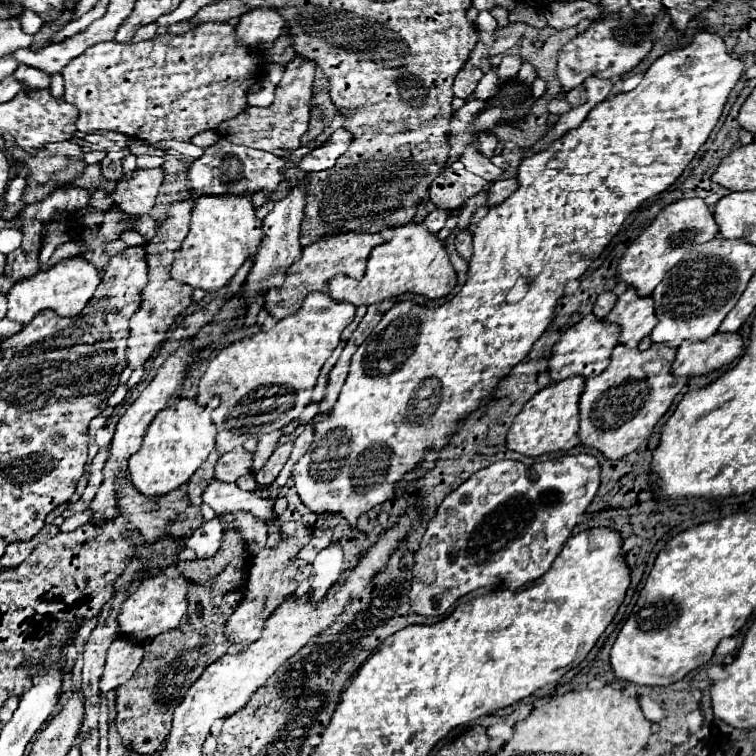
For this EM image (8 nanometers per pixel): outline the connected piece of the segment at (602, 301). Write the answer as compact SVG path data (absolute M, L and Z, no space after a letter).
M607 291L607 293L601 293L599 297L597 297L597 301L595 301L595 307L593 307L593 315L597 317L597 319L603 319L611 309L613 309L613 305L615 305L615 301L617 301L617 295L613 293L613 291Z

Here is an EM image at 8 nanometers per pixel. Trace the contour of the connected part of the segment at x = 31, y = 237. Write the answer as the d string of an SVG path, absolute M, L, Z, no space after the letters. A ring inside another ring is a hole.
M35 219L23 221L23 243L19 249L7 255L5 273L15 281L33 277L39 271L39 247L41 247L41 223ZM37 225L37 227L33 227Z

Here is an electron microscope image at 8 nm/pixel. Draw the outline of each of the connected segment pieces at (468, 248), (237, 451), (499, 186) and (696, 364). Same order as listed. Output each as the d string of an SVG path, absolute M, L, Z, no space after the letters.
M463 229L463 231L459 231L457 233L457 237L455 237L455 247L457 247L457 253L465 259L465 261L469 261L471 259L471 255L473 255L473 235L471 235L471 231L469 229Z
M235 447L231 453L225 453L219 457L215 465L215 477L219 481L233 483L241 475L251 471L251 461L253 461L253 455L249 451L245 451L243 447Z
M517 177L499 179L497 183L493 183L493 187L491 187L491 191L489 191L489 199L487 199L485 205L499 205L499 203L505 201L515 189L517 189Z
M715 333L697 343L683 341L677 349L671 373L685 377L701 377L721 369L741 355L743 339L739 333Z

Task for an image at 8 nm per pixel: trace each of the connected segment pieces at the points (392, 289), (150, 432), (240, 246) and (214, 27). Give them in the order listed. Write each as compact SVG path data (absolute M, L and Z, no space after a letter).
M409 223L393 229L393 233L395 235L389 243L373 249L367 263L367 273L361 281L351 279L343 273L335 275L329 281L329 295L333 297L333 301L349 301L351 305L359 307L373 305L405 293L423 295L427 299L441 299L453 291L453 287L457 285L457 273L447 257L445 245L437 239L437 235L429 233L423 223Z
M177 399L171 409L157 413L143 435L141 449L129 459L129 477L139 493L147 497L161 497L191 479L191 475L215 449L217 429L211 421L211 411L217 405L219 399L211 399L205 407L199 407L193 399Z
M199 197L195 201L189 233L181 251L175 255L171 277L193 289L219 291L229 285L237 269L251 259L263 239L261 221L255 217L255 207L249 197Z
M205 23L199 27L193 27L191 31L187 31L187 35L169 35L163 33L155 39L131 45L131 43L115 43L115 41L107 41L107 43L97 43L93 47L89 47L83 55L75 57L63 71L63 81L65 81L65 101L69 101L71 105L77 107L79 111L79 119L77 119L77 129L83 133L97 133L97 131L117 131L129 137L137 137L143 139L147 143L159 143L159 141L191 141L197 133L209 131L209 129L217 129L221 121L237 117L237 113L241 113L247 107L247 91L255 85L257 81L257 63L251 61L251 49L245 49L243 45L239 45L235 29L229 23Z

